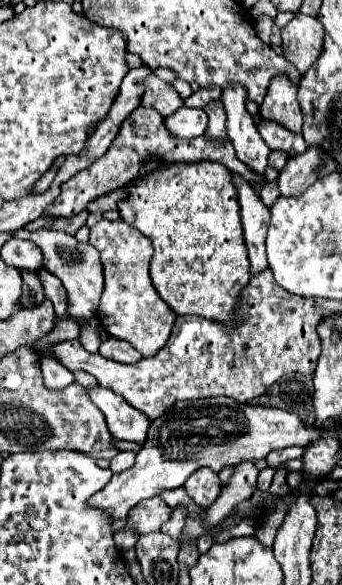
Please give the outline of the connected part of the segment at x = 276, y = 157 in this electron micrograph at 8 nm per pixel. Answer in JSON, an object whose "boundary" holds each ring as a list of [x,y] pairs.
{"boundary":[[[276,150],[276,152],[270,152],[270,156],[268,156],[268,166],[276,168],[276,170],[282,170],[286,162],[288,162],[288,154],[286,152]]]}

